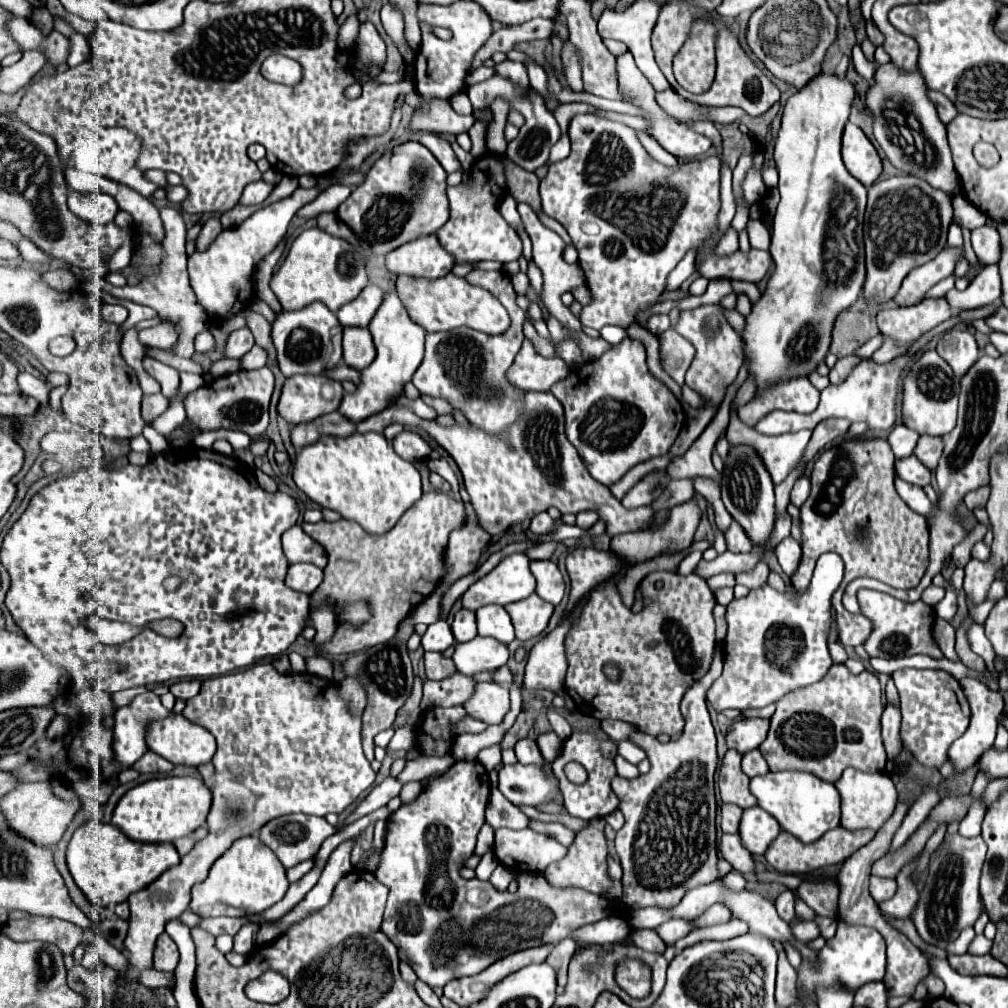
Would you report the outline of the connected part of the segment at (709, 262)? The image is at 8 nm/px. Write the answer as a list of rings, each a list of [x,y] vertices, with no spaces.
[[[715,249],[706,252],[706,258],[698,264],[700,276],[708,280],[725,278],[728,280],[746,280],[760,282],[772,264],[772,258],[764,250],[736,250],[729,256],[719,257]]]

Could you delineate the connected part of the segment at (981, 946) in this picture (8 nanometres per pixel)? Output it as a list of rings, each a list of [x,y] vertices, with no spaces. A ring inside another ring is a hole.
[[[976,936],[968,948],[970,954],[988,954],[992,948],[992,940],[988,940],[986,936]]]

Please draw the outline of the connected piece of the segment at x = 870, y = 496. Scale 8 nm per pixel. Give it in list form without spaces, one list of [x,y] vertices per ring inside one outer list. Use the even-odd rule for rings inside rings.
[[[850,438],[842,440],[838,446],[828,448],[818,456],[812,468],[812,492],[808,500],[800,506],[800,532],[802,532],[802,560],[796,568],[796,572],[790,576],[790,582],[794,584],[794,590],[808,588],[814,564],[820,554],[824,552],[836,552],[844,562],[844,578],[838,590],[832,594],[832,610],[838,630],[840,644],[848,646],[860,646],[866,636],[870,636],[870,620],[864,620],[864,616],[850,614],[842,606],[842,592],[854,578],[868,576],[876,578],[892,588],[916,588],[922,580],[926,568],[928,568],[928,522],[924,516],[916,514],[906,506],[906,502],[898,496],[894,488],[894,454],[890,452],[890,446],[886,438],[874,438],[874,440],[860,440]]]

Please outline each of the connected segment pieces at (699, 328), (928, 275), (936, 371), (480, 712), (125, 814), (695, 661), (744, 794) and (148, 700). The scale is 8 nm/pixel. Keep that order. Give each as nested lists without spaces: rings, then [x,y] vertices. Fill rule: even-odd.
[[[720,304],[700,306],[700,308],[694,308],[694,310],[680,312],[680,320],[678,320],[674,330],[678,334],[682,334],[686,340],[690,340],[692,346],[696,348],[696,356],[694,356],[688,372],[686,372],[686,384],[694,392],[698,392],[704,398],[706,404],[702,408],[698,408],[698,416],[694,420],[690,420],[686,424],[686,428],[678,434],[678,440],[674,442],[670,452],[666,452],[664,456],[646,460],[648,472],[652,472],[652,470],[662,470],[664,472],[668,468],[668,464],[676,456],[682,456],[690,448],[690,444],[704,432],[704,428],[714,418],[718,406],[722,404],[726,388],[734,382],[734,378],[736,378],[736,374],[738,374],[738,370],[742,366],[742,340],[740,340],[740,334],[726,322],[726,318],[722,316],[722,306]]]
[[[946,246],[932,262],[914,268],[902,282],[902,288],[898,292],[898,296],[894,298],[894,302],[898,306],[912,306],[918,304],[922,300],[922,296],[940,280],[954,276],[954,268],[958,264],[958,260],[964,256],[962,248],[954,248],[954,246]]]
[[[936,350],[922,352],[906,370],[902,382],[902,422],[916,430],[920,436],[944,436],[954,428],[958,412],[958,384],[960,378],[950,372],[950,366],[938,356]]]
[[[478,682],[472,696],[462,704],[466,714],[486,724],[500,724],[510,710],[508,688],[496,682]]]
[[[192,776],[154,778],[144,784],[138,784],[120,798],[112,816],[112,824],[122,832],[126,832],[126,836],[136,842],[150,842],[150,844],[174,842],[206,824],[210,804],[212,794],[200,778]]]
[[[650,572],[638,584],[638,592],[642,594],[642,598],[650,598],[652,602],[636,614],[628,606],[624,606],[616,586],[604,586],[590,594],[586,606],[580,612],[582,616],[578,616],[578,622],[574,620],[564,640],[566,662],[568,662],[564,690],[574,700],[578,712],[586,716],[592,716],[596,720],[606,720],[606,718],[624,720],[638,726],[642,732],[650,736],[668,734],[672,738],[682,732],[680,700],[684,692],[710,668],[716,644],[714,616],[712,616],[716,598],[708,588],[706,580],[702,580],[700,576],[696,574],[682,576],[676,572]],[[606,664],[618,666],[620,676],[616,682],[606,678],[604,674]]]
[[[734,750],[726,752],[720,766],[720,776],[718,776],[720,798],[722,802],[734,802],[740,808],[750,808],[750,806],[756,806],[756,800],[748,790],[750,778],[742,772],[740,760],[742,756],[738,752]]]
[[[154,692],[138,694],[130,704],[122,706],[114,714],[114,738],[122,742],[114,742],[112,748],[118,748],[118,760],[122,766],[132,766],[144,752],[146,746],[146,728],[150,722],[168,718],[172,712],[166,710],[160,698]]]

